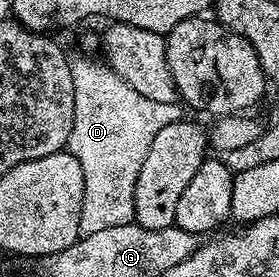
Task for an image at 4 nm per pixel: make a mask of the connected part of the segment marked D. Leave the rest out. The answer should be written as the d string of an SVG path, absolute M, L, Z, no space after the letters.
M73 53L68 59L74 76L74 128L66 150L75 156L78 164L82 164L84 191L80 232L86 235L102 232L106 228L127 226L133 221L134 184L138 184L138 172L142 172L142 160L146 160L146 152L150 152L154 136L158 136L166 124L181 121L182 114L181 107L175 101L146 100L142 92L134 92L134 88L130 88L130 84L126 84L126 80L118 77L106 64L95 62L87 53L79 53Z

